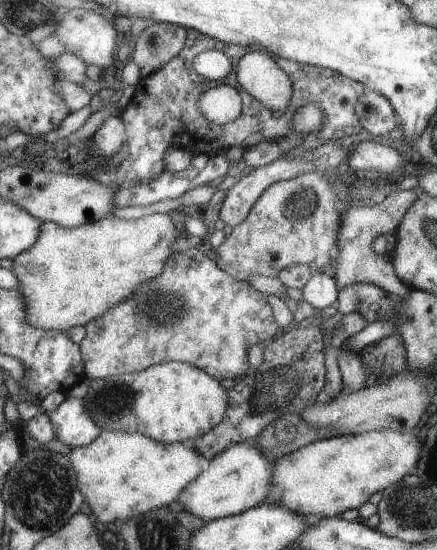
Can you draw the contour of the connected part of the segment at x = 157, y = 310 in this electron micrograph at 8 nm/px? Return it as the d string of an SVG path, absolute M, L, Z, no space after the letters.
M188 248L182 253L168 255L158 277L138 285L128 299L122 299L122 303L114 305L106 313L90 319L84 328L85 336L78 347L84 363L84 377L88 380L142 371L149 365L174 360L202 369L216 381L236 381L251 371L247 358L248 347L263 345L280 331L272 318L266 295L247 282L226 275L199 248Z

